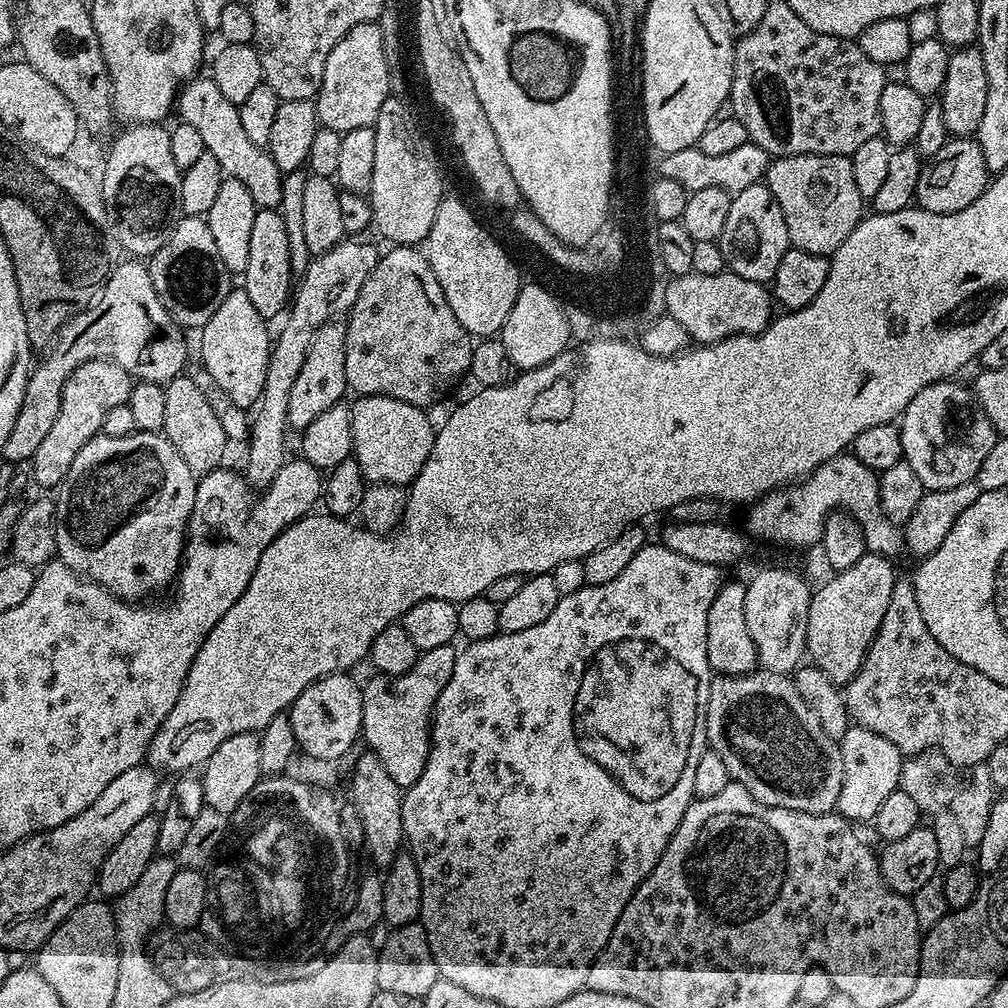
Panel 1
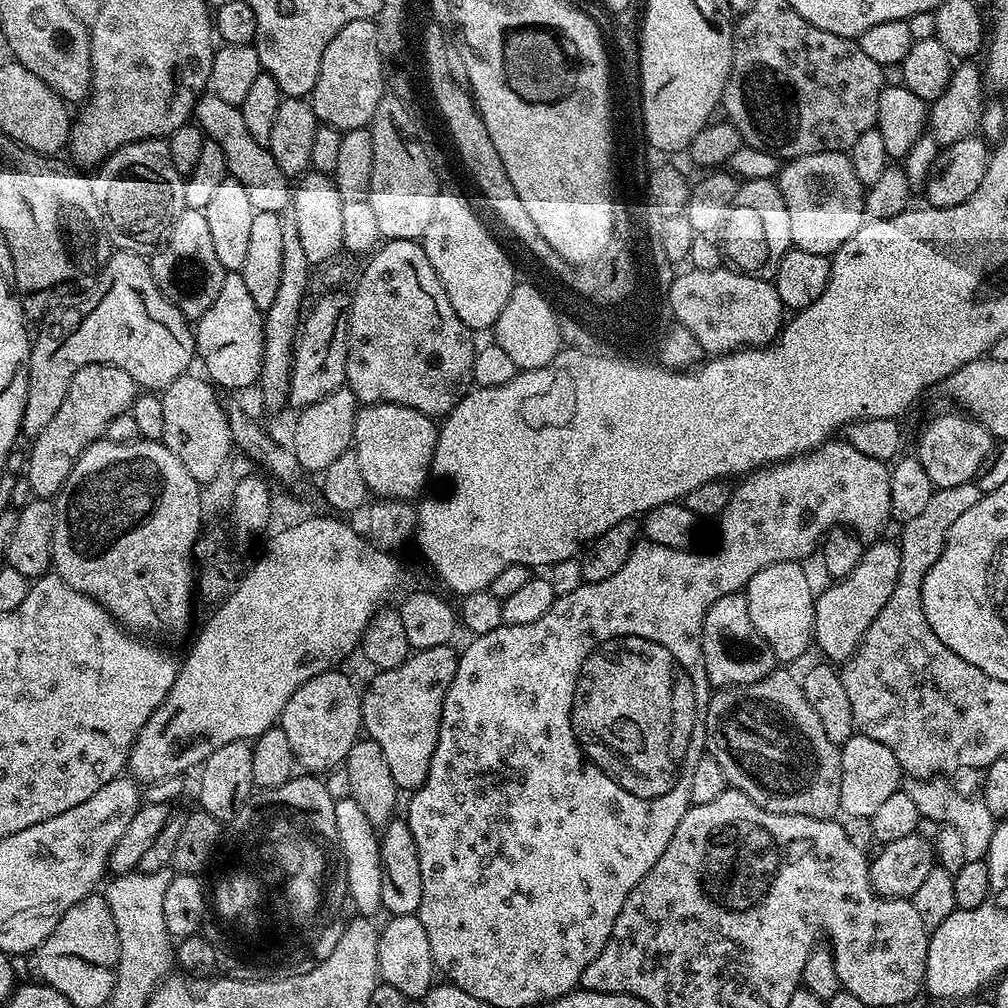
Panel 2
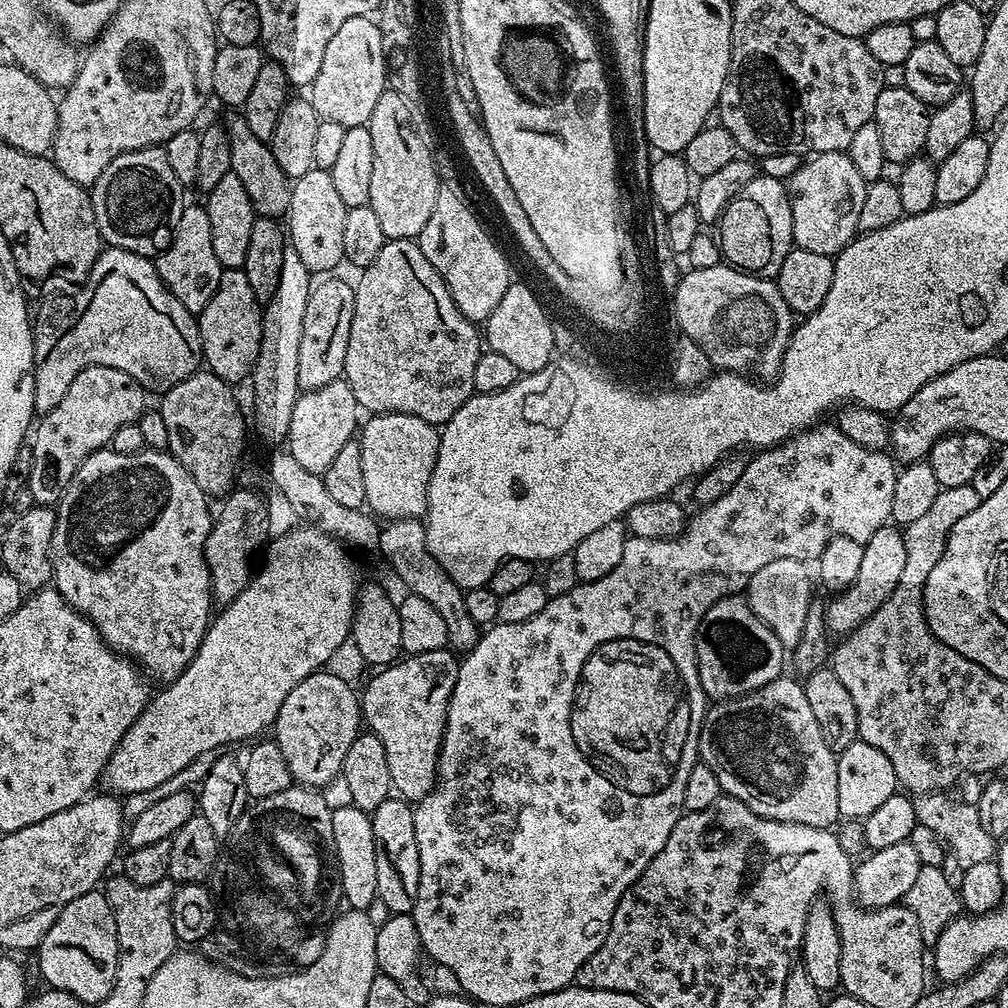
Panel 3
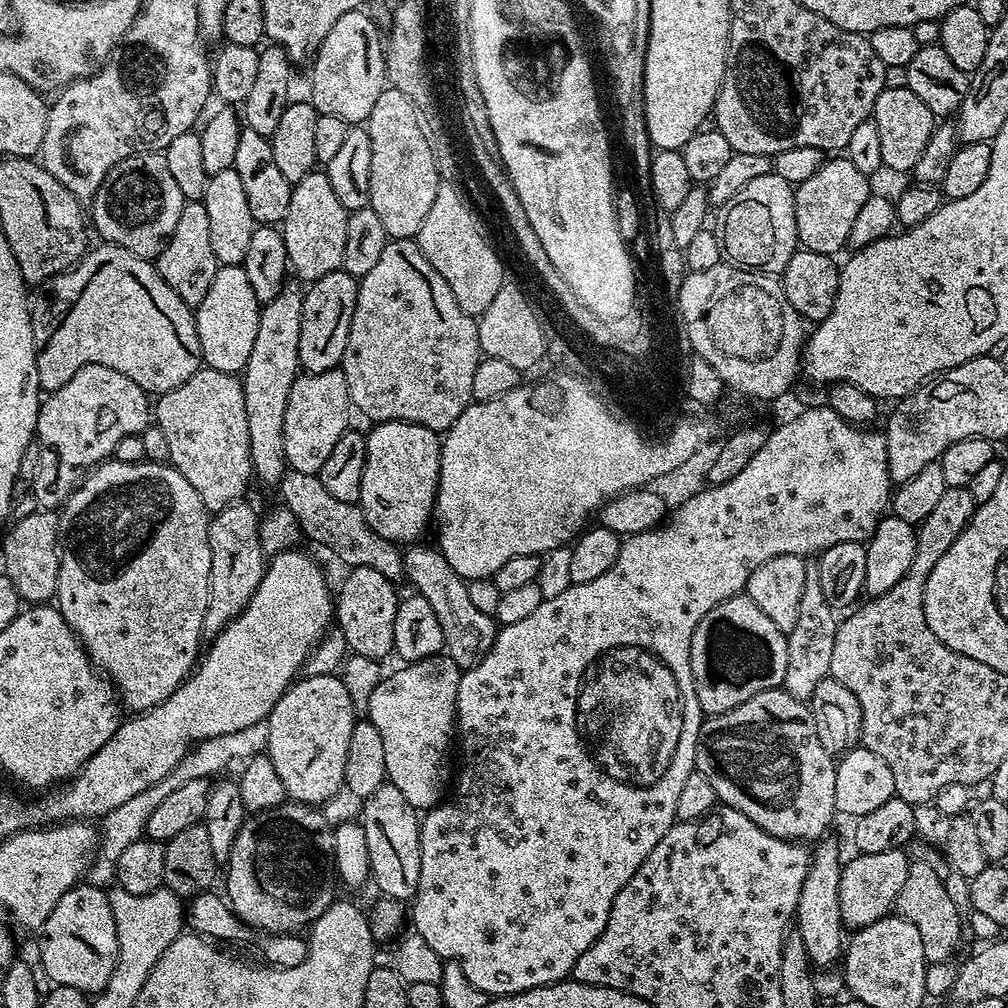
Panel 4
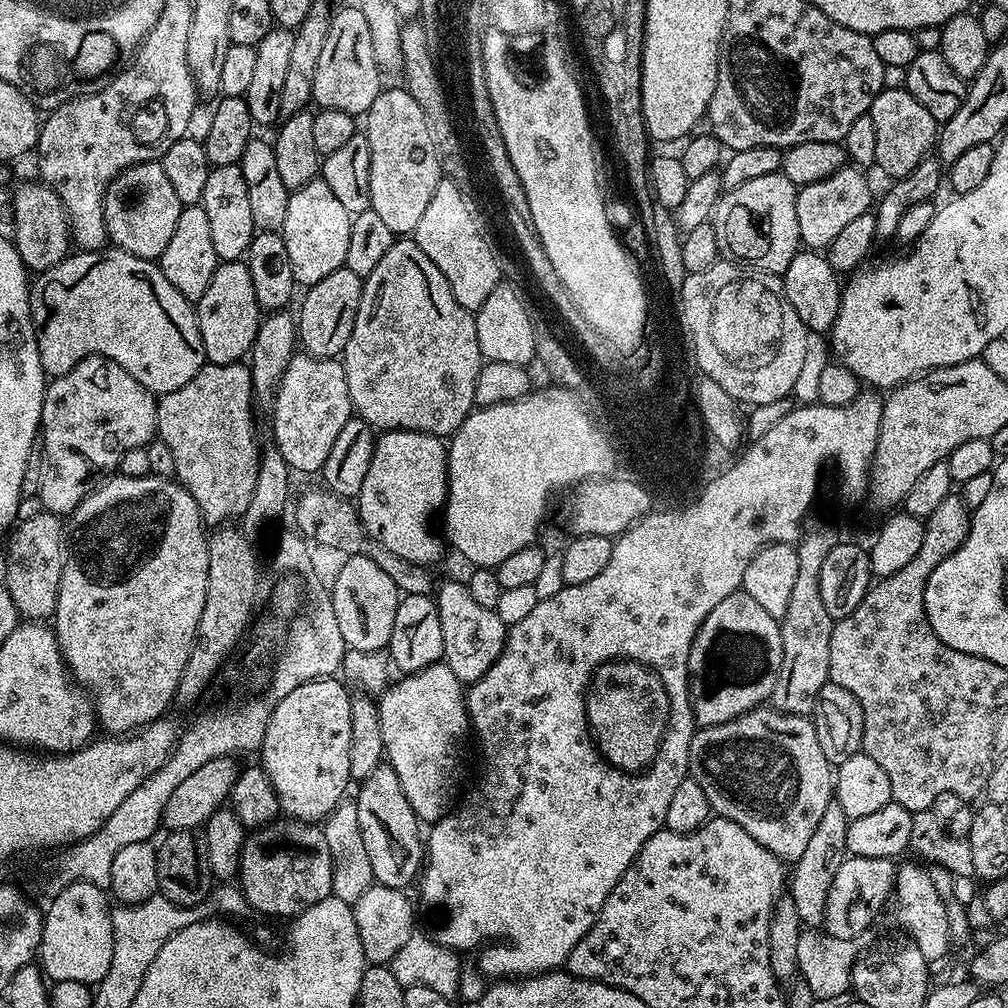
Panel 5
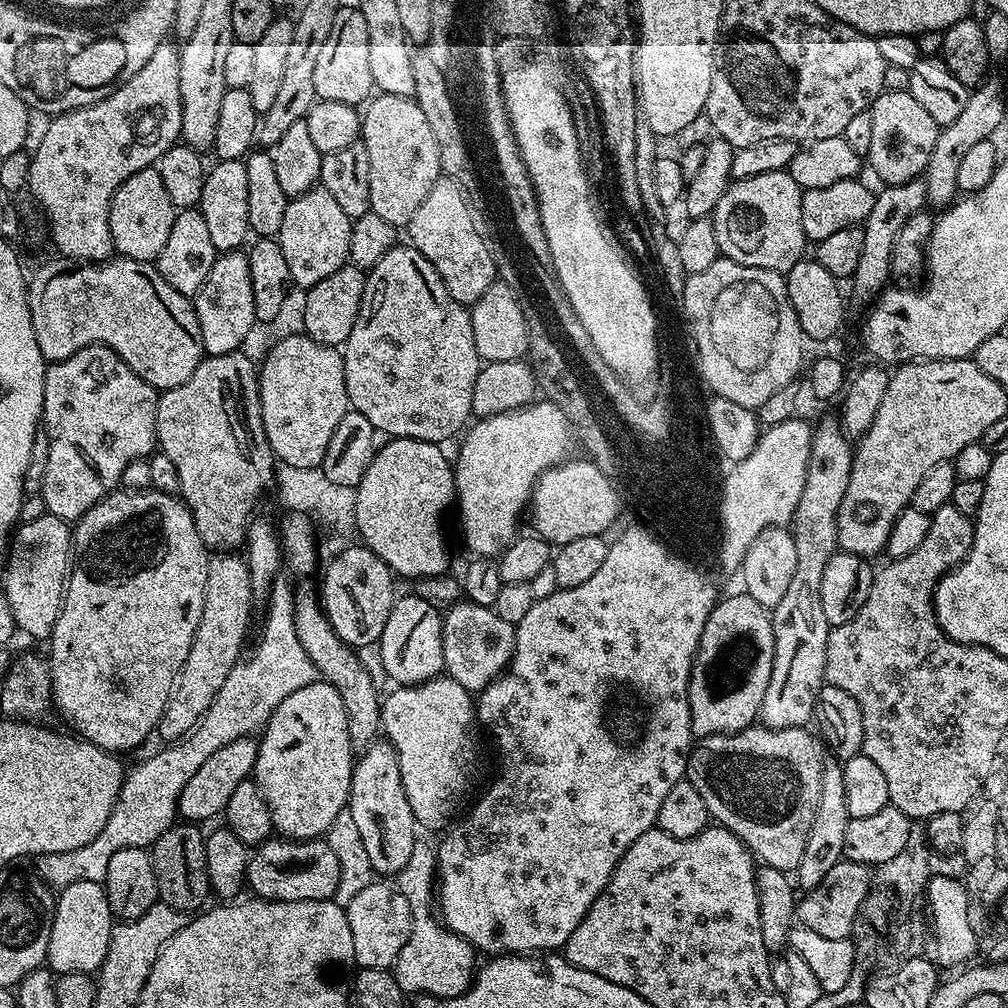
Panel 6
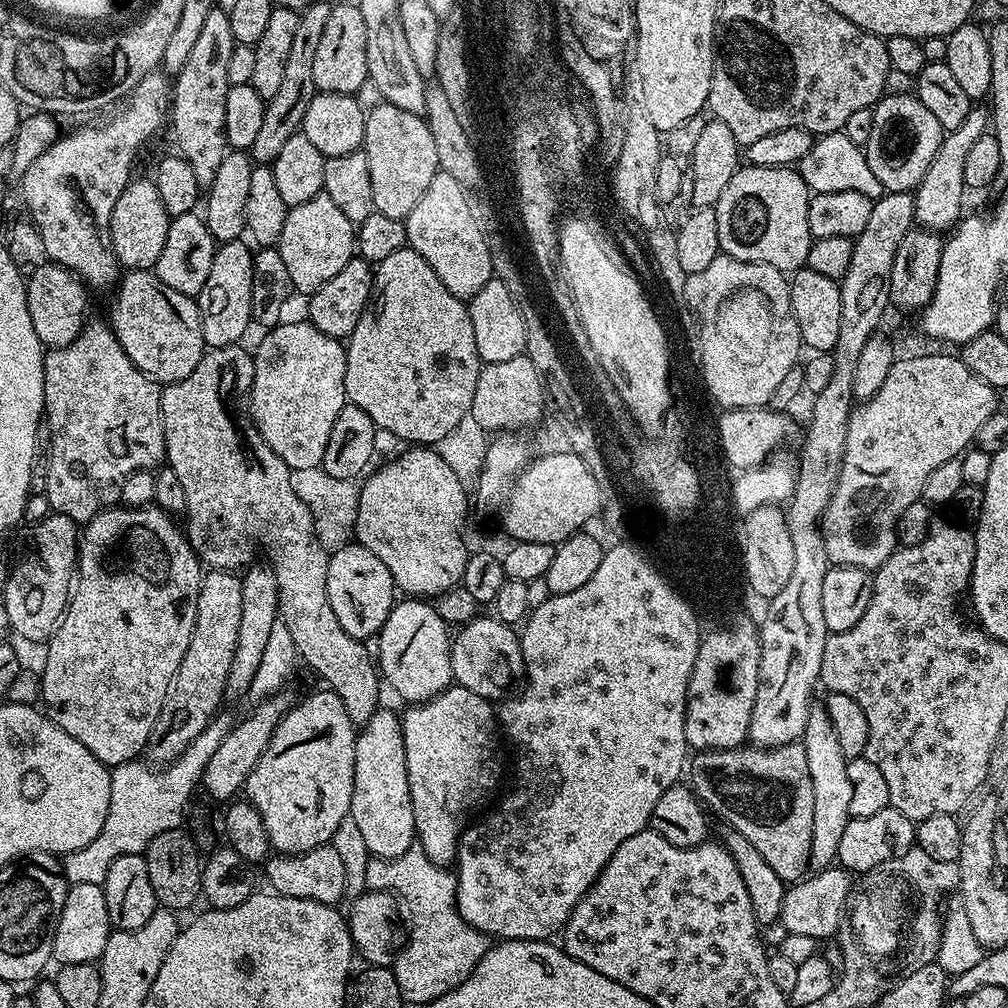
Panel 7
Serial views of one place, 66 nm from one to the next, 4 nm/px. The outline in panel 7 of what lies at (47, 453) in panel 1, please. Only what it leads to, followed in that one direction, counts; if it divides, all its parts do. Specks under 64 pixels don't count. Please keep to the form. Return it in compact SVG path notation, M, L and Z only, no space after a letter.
M100 320L85 323L81 328L78 338L74 338L69 344L60 348L53 348L44 353L44 416L46 417L46 431L52 435L52 456L48 467L48 507L53 513L61 516L69 516L77 522L87 522L96 517L104 509L119 505L122 500L122 482L130 478L135 472L147 472L156 470L165 463L164 454L164 427L162 426L162 414L160 413L160 394L162 388L156 381L151 380L144 372L130 362L126 350L118 342L111 327Z

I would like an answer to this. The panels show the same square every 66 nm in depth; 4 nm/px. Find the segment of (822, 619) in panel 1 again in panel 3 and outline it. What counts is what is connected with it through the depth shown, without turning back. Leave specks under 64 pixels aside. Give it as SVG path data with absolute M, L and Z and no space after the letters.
M882 526L874 530L874 538L865 542L862 550L862 563L858 569L858 578L844 592L833 595L827 601L824 617L828 623L829 633L843 638L870 616L898 586L898 578L902 578L902 569L906 566L906 542L903 531L896 526Z

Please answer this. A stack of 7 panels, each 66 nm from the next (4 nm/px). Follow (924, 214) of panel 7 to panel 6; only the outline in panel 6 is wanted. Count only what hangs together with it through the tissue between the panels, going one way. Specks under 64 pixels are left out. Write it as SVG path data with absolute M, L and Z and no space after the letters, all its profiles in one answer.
M985 79L983 84L976 85L968 93L968 101L966 107L963 108L962 114L958 114L958 118L954 118L954 122L943 125L938 134L938 138L934 142L934 150L930 154L930 162L928 167L924 169L923 179L928 181L928 204L944 204L940 206L948 206L957 199L958 196L958 169L960 169L962 158L970 151L970 146L976 145L977 142L995 137L997 134L996 127L1004 120L1004 84L1000 80Z

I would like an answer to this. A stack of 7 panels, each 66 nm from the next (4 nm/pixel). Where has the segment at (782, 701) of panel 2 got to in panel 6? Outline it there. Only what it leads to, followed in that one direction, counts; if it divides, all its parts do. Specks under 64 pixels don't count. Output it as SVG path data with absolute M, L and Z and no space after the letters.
M753 726L728 736L701 736L690 749L686 773L694 790L702 794L709 817L719 827L731 830L761 865L789 874L795 873L802 862L802 850L806 850L806 838L810 838L810 826L814 826L818 810L822 760L816 757L817 737L808 731L807 727Z

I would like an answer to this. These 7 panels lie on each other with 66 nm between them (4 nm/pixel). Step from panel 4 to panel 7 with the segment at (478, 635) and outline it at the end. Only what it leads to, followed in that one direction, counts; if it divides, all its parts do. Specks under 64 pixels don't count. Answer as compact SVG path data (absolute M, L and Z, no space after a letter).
M480 614L457 632L460 633L452 636L450 654L453 681L461 688L474 690L474 694L484 700L499 701L509 691L508 684L514 683L515 680L517 683L524 674L522 646L517 629L511 624L503 624L495 615Z

